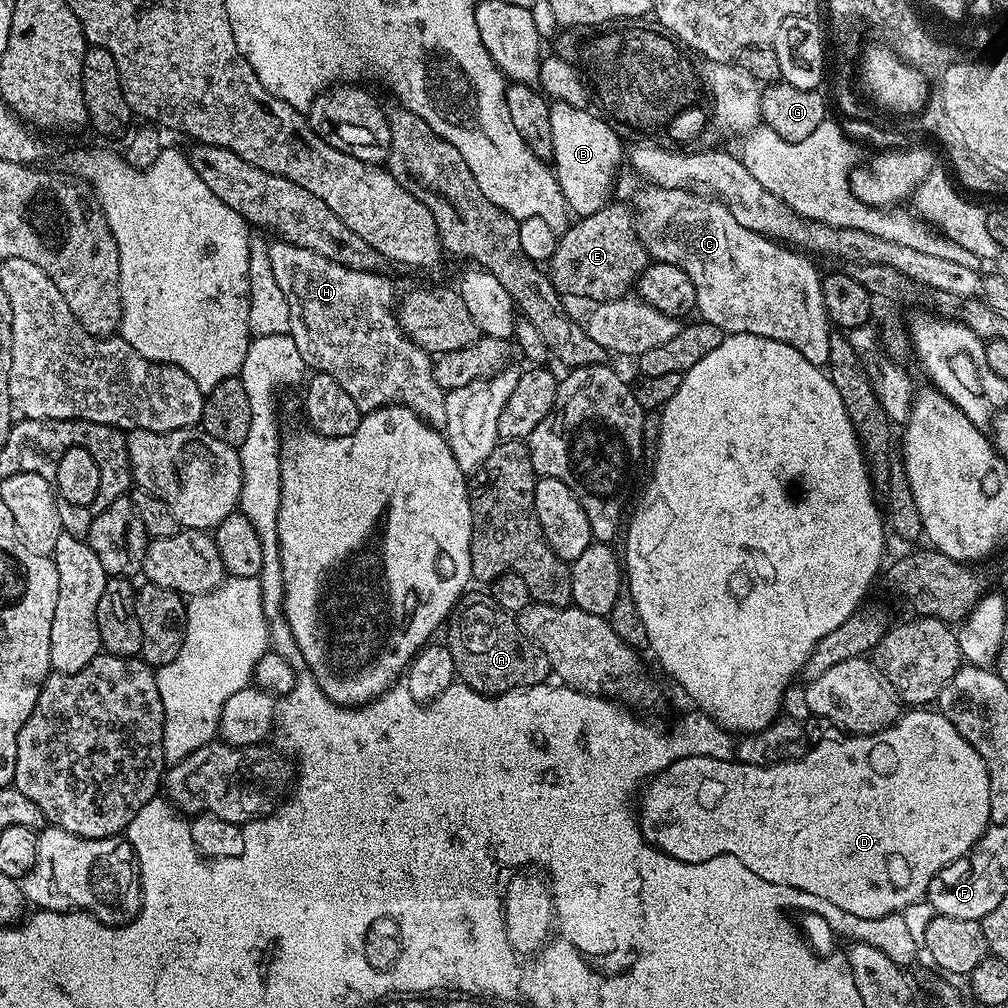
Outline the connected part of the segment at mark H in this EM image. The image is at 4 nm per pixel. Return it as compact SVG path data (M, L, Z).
M276 238L269 243L269 258L273 264L274 279L278 282L279 289L286 296L290 308L290 328L289 336L292 336L294 343L298 346L298 351L302 356L302 362L305 369L312 372L325 372L334 378L334 382L338 382L338 386L342 386L342 390L346 390L346 394L350 394L350 398L354 398L354 402L360 408L361 413L367 414L376 412L380 408L387 408L390 404L403 404L404 407L410 409L414 414L418 414L432 428L443 429L446 426L446 398L445 390L442 386L438 386L438 382L434 382L434 363L433 357L424 348L419 348L417 344L409 338L406 333L400 329L400 321L398 319L398 295L392 289L390 281L380 272L363 272L362 270L354 270L342 266L338 262L334 262L330 258L322 258L322 254L314 254L314 250L306 250L302 246L294 246L287 244L284 240Z

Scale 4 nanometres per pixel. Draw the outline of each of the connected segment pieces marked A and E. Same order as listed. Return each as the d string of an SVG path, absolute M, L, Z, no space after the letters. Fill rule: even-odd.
M476 600L473 604L461 603L446 621L446 646L454 658L459 683L484 696L499 696L502 692L514 692L518 688L533 688L535 684L545 683L552 672L546 654L533 640L520 633L519 623L509 613L484 600Z
M609 203L598 214L581 216L569 223L559 233L552 259L547 261L546 271L561 297L581 296L591 302L619 300L633 291L650 257L640 237L636 234L636 221L631 207Z

